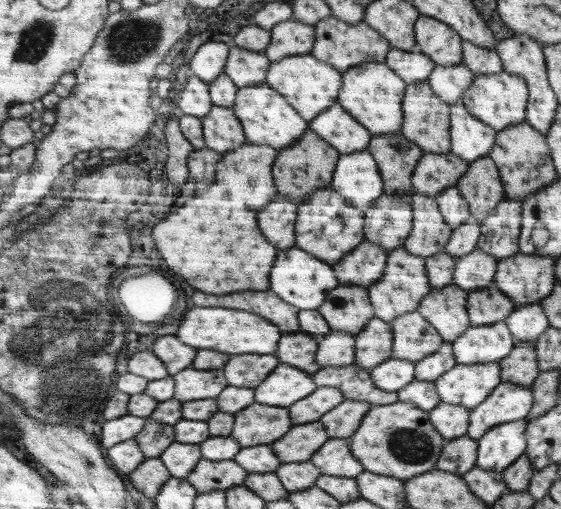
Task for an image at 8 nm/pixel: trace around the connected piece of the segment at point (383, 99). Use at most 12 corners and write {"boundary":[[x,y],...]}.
{"boundary":[[387,63],[343,75],[338,102],[372,135],[399,132],[407,83]]}

